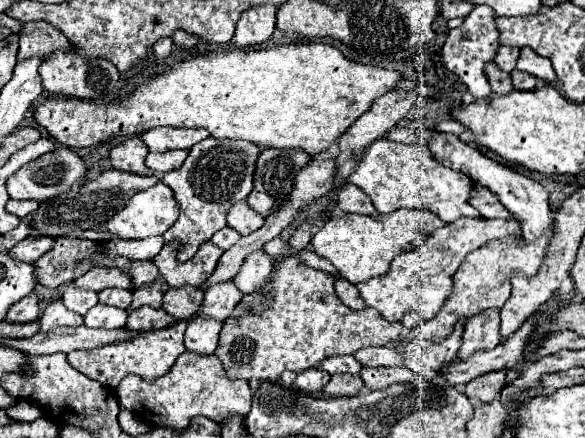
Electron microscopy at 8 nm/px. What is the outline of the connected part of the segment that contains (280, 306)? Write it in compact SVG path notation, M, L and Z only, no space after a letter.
M290 256L278 266L274 278L272 308L260 316L226 320L220 332L216 356L222 360L226 376L236 380L278 380L284 370L302 372L334 354L354 354L364 346L384 346L400 336L402 324L384 320L374 308L350 310L334 292L334 278L314 270L298 256Z

